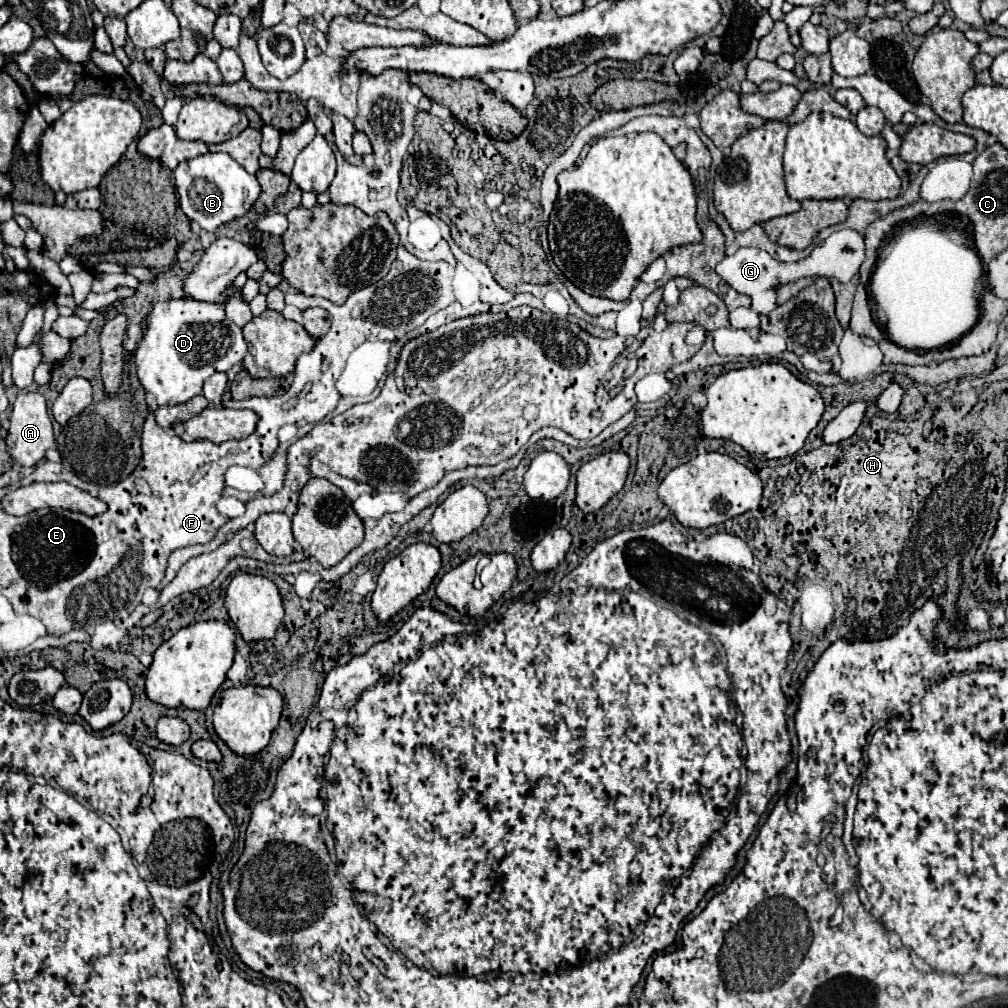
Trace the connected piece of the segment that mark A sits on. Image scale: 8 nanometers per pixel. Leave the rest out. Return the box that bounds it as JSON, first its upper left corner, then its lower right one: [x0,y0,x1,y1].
[7,392,55,468]

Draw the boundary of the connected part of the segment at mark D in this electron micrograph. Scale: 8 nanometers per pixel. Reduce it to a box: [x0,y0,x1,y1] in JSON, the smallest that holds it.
[133,298,247,406]

